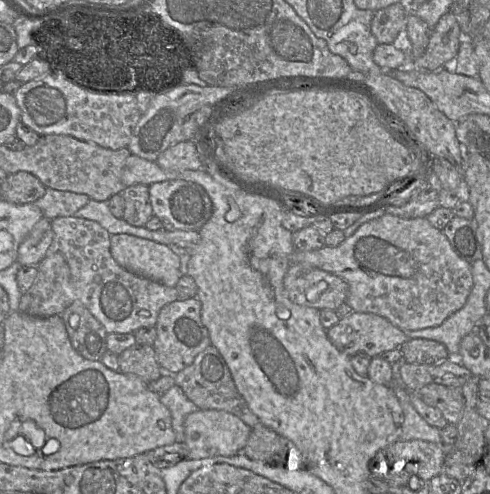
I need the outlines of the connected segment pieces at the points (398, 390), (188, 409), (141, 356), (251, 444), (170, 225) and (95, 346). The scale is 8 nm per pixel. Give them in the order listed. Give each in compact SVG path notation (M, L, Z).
M394 382L392 389L404 414L399 440L424 440L434 444L442 444L440 429L429 425L412 406L408 390L401 383Z
M174 385L168 391L161 394L160 401L171 413L175 443L183 443L184 420L187 415L198 411L199 408L186 397L182 389L177 385Z
M138 344L126 349L118 356L119 371L152 382L164 373L152 346Z
M262 423L251 428L248 441L241 453L250 460L277 468L287 470L303 468L303 458L294 443Z
M166 180L151 184L148 186L148 189L153 215L162 222L164 229L199 232L212 215L212 201L207 192L196 183L185 180Z
M79 301L73 302L61 314L74 350L87 360L101 361L107 352L104 327Z

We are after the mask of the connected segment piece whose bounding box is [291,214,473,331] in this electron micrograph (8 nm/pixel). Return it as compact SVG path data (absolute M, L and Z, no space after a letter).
M385 214L362 224L338 246L295 250L291 264L310 265L342 278L348 284L346 303L354 312L379 315L403 331L438 327L464 306L473 286L471 264L453 250L447 237L426 218L404 219Z

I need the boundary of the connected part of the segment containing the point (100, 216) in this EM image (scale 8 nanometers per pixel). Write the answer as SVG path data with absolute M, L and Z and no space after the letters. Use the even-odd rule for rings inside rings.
M90 199L85 206L75 213L75 217L99 223L110 235L129 234L164 245L174 245L167 240L163 229L151 231L146 227L132 226L123 219L114 217L109 210L107 201L95 201Z

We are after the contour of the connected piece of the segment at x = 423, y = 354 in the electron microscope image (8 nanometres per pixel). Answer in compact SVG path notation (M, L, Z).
M424 338L408 339L399 347L399 350L402 354L402 361L409 364L430 365L449 358L445 345Z

